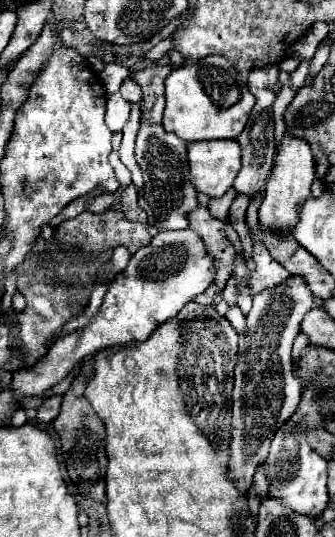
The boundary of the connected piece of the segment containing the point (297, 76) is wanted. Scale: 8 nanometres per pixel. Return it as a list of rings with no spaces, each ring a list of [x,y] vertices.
[[[304,58],[304,60],[300,60],[300,66],[290,74],[290,80],[292,80],[292,90],[296,92],[302,84],[304,84],[304,80],[306,80],[306,76],[308,76],[308,68],[310,68],[310,62],[312,62],[312,58]]]

